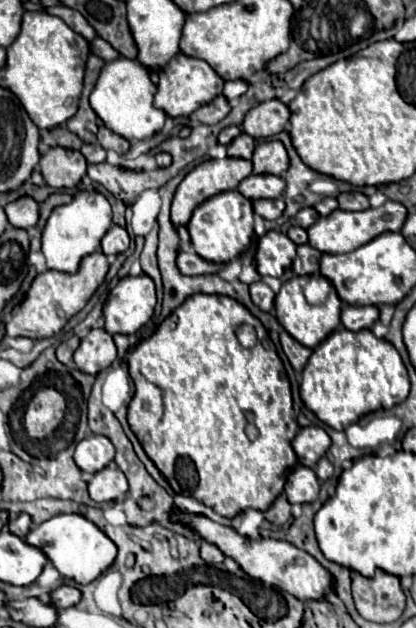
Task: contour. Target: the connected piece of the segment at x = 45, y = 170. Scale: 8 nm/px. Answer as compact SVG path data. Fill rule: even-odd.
M50 148L40 158L40 172L52 188L74 188L86 174L86 160L80 150Z

